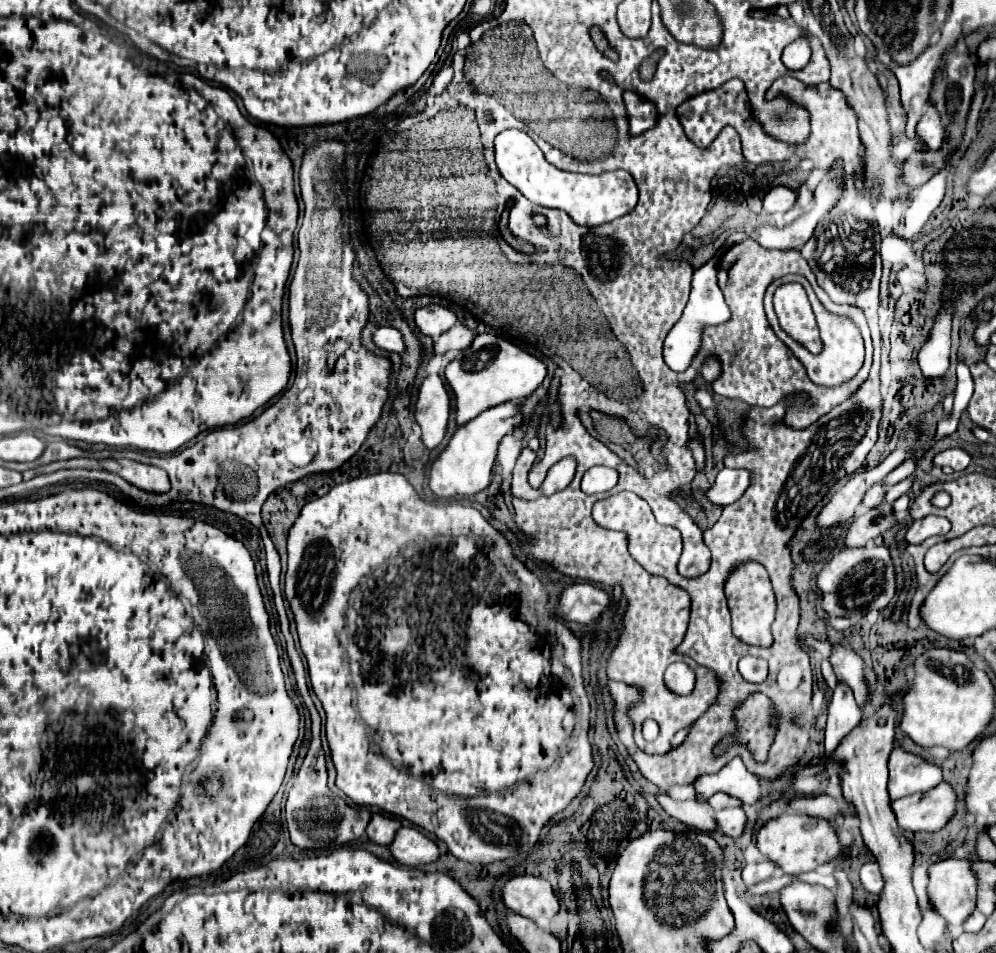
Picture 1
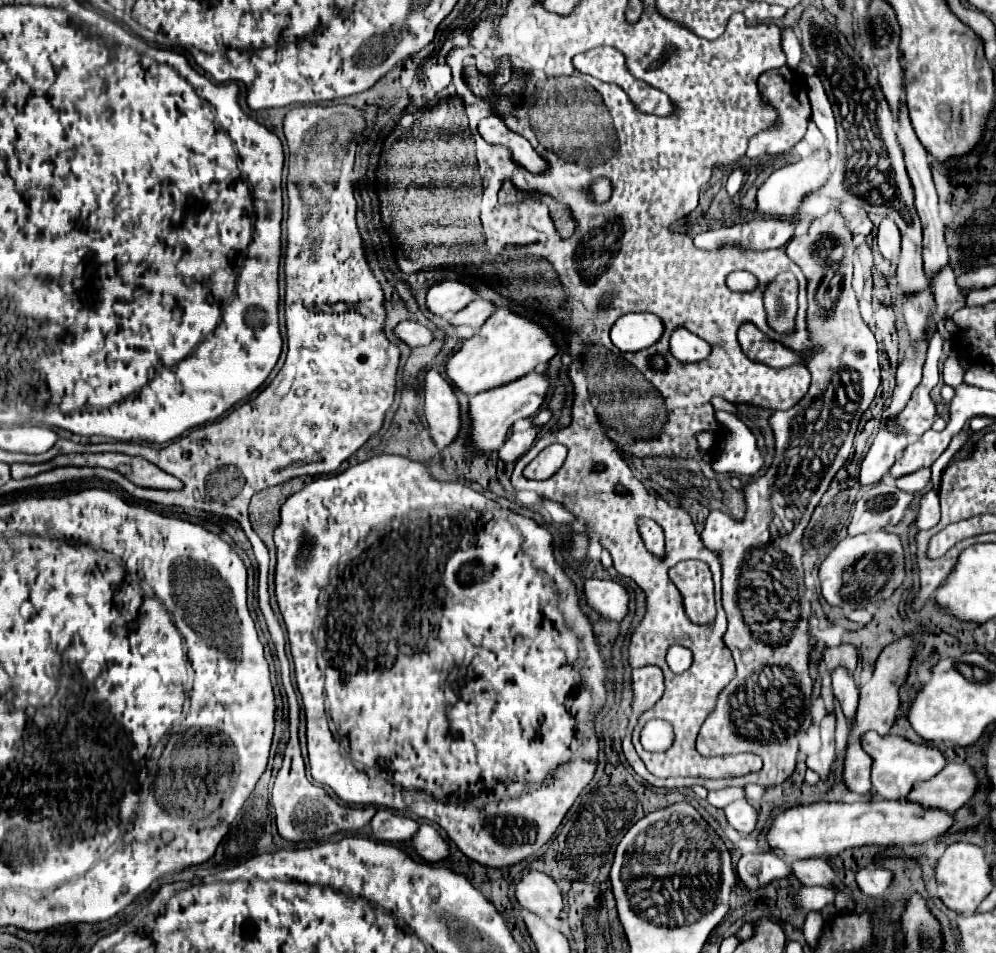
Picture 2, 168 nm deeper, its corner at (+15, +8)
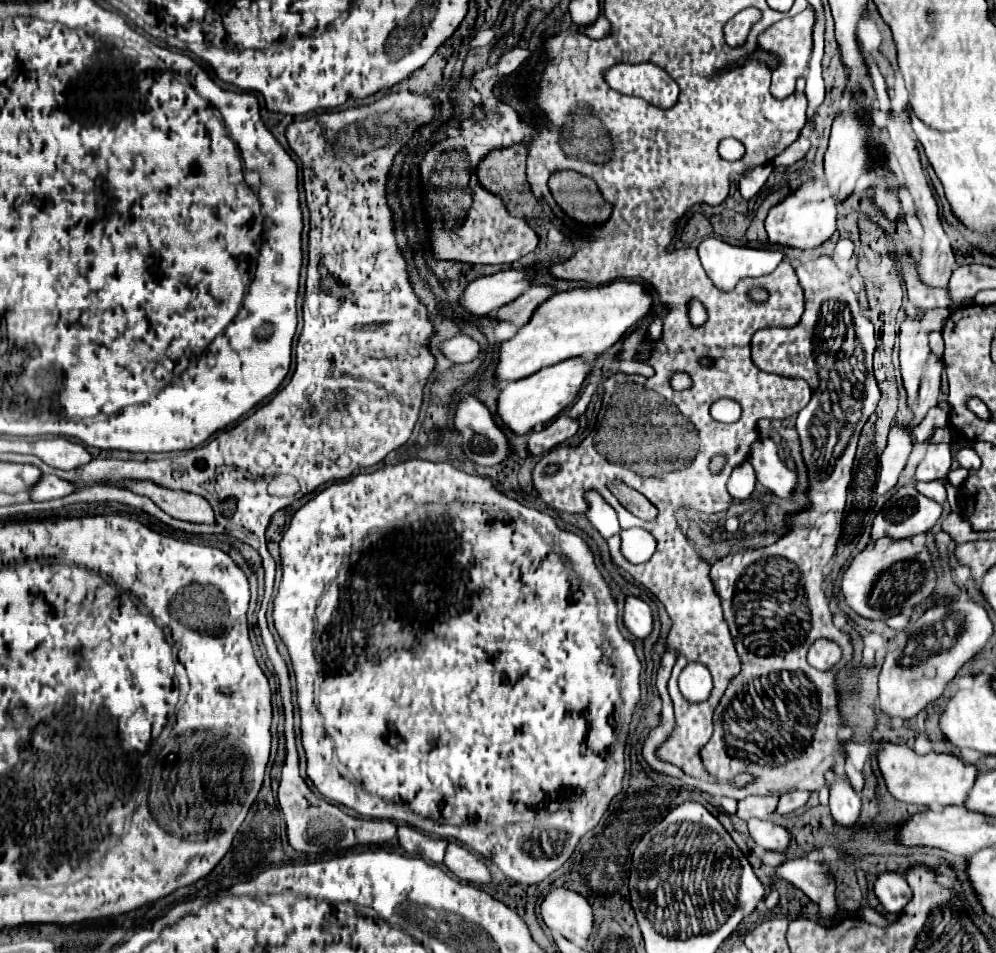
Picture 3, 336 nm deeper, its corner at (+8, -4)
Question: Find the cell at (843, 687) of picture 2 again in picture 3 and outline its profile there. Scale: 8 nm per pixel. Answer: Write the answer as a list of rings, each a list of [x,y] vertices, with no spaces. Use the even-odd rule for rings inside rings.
[[[876,740],[876,760],[880,774],[884,778],[884,784],[888,792],[906,804],[922,804],[928,808],[944,808],[944,806],[962,806],[968,788],[972,788],[974,778],[976,778],[976,768],[964,764],[960,758],[950,756],[950,754],[916,754],[908,746],[892,744],[886,740]]]

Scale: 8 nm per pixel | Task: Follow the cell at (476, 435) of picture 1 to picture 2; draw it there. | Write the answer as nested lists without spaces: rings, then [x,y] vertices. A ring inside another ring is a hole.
[[[537,368],[533,372],[529,372],[529,376],[521,376],[521,380],[513,380],[513,384],[503,384],[501,388],[493,388],[489,392],[481,392],[477,396],[471,398],[471,446],[477,452],[491,452],[491,450],[499,450],[501,444],[507,438],[507,432],[511,430],[511,426],[519,420],[519,418],[529,418],[533,416],[545,396],[549,392],[549,374],[545,368]]]

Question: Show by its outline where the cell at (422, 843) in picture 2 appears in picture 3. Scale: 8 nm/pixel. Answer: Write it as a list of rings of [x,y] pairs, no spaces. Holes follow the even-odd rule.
[[[448,842],[448,846],[446,846],[444,866],[460,880],[466,880],[472,884],[488,884],[492,880],[484,862],[480,862],[476,858],[476,854],[472,854],[470,850],[466,850],[454,842]]]

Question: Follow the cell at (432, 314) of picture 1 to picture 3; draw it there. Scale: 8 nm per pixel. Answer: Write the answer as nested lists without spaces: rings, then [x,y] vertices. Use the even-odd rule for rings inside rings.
[[[506,270],[494,276],[484,276],[468,284],[460,296],[460,306],[474,316],[488,316],[500,306],[518,298],[524,290],[530,288],[532,272]]]

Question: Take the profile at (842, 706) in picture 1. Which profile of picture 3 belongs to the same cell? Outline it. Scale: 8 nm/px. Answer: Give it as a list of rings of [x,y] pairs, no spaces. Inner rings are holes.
[[[836,780],[830,786],[830,810],[838,824],[850,826],[860,814],[860,796],[846,780]]]

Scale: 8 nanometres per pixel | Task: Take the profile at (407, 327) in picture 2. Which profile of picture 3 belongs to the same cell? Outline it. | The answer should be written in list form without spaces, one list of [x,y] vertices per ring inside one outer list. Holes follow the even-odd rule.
[[[454,336],[440,344],[440,352],[452,362],[472,362],[478,354],[478,342],[468,336]]]

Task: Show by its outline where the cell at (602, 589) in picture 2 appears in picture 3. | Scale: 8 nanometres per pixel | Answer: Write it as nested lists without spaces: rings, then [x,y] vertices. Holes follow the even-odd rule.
[[[626,596],[624,600],[624,614],[622,614],[624,626],[636,636],[636,638],[646,638],[652,630],[652,612],[650,606],[636,598],[636,596]]]

